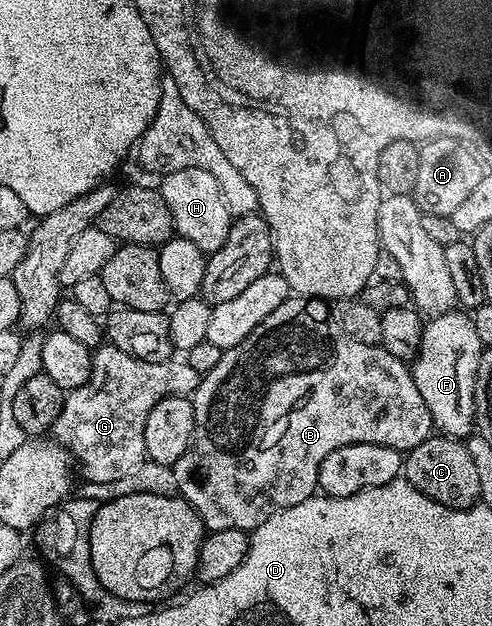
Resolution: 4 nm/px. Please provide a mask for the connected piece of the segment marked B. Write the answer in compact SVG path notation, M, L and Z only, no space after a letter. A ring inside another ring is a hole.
M292 295L244 343L236 343L236 347L223 352L220 363L212 367L212 371L201 374L198 388L192 394L194 402L194 414L196 423L194 424L194 438L184 451L181 459L172 466L178 484L177 496L184 498L196 511L196 515L201 519L203 526L207 530L215 529L244 529L253 531L260 527L272 515L284 511L288 507L296 507L296 503L304 503L304 499L315 496L318 489L318 472L320 463L324 463L324 458L332 455L336 447L348 447L356 443L372 443L373 445L383 445L409 451L416 448L424 439L432 436L434 420L420 395L420 391L414 382L414 374L408 368L407 362L396 359L382 345L369 345L368 343L356 343L340 328L334 320L331 306L327 302L316 297L299 297Z

